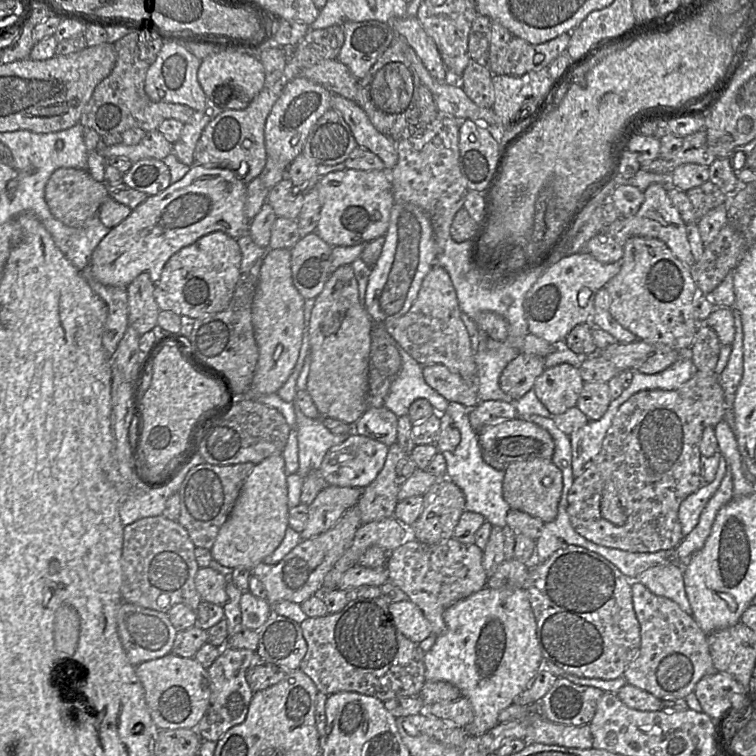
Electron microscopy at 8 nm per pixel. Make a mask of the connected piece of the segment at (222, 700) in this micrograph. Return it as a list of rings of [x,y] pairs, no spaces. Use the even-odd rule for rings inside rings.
[[[224,646],[217,659],[207,669],[211,683],[211,697],[209,707],[196,727],[201,740],[217,742],[228,729],[245,720],[254,694],[245,675],[255,655],[257,655],[255,651]]]

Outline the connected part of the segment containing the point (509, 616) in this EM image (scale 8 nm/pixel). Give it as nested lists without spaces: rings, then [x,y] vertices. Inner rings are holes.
[[[485,586],[479,592],[449,607],[444,612],[443,618],[445,622],[444,632],[437,636],[432,648],[425,652],[424,663],[426,679],[427,681],[444,681],[459,689],[462,695],[461,697],[468,699],[474,710],[473,721],[469,725],[465,726],[464,729],[469,736],[481,736],[499,724],[499,714],[513,704],[514,699],[528,688],[528,686],[540,672],[540,664],[543,660],[543,656],[539,645],[537,624],[531,608],[531,603],[525,589],[492,589]]]

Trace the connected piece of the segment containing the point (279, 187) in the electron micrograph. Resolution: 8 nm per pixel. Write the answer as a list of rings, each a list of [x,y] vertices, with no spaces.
[[[285,176],[269,189],[267,201],[278,217],[297,219],[303,205],[303,194]]]

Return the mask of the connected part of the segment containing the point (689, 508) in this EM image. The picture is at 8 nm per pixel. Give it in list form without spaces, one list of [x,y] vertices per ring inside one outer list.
[[[722,457],[713,481],[703,484],[696,492],[689,495],[680,505],[678,518],[682,527],[682,533],[687,536],[698,524],[700,515],[718,490],[727,470],[726,460]]]

